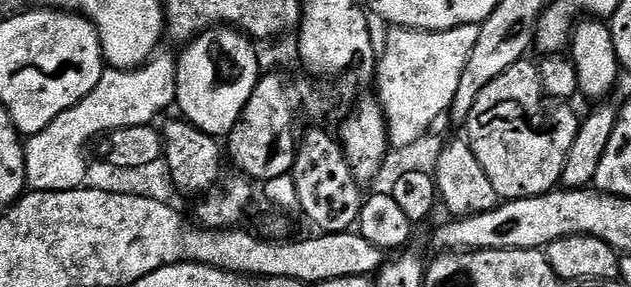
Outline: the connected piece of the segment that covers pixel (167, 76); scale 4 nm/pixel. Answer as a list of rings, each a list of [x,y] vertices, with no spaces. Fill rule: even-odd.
[[[158,52],[149,62],[133,70],[106,68],[104,75],[95,83],[95,87],[82,101],[72,105],[43,131],[32,134],[24,142],[25,146],[25,180],[30,190],[38,193],[47,191],[71,191],[86,184],[85,172],[89,165],[85,162],[85,148],[92,137],[108,135],[115,129],[127,126],[143,126],[156,122],[156,118],[167,108],[174,106],[177,98],[177,65],[174,54]]]

